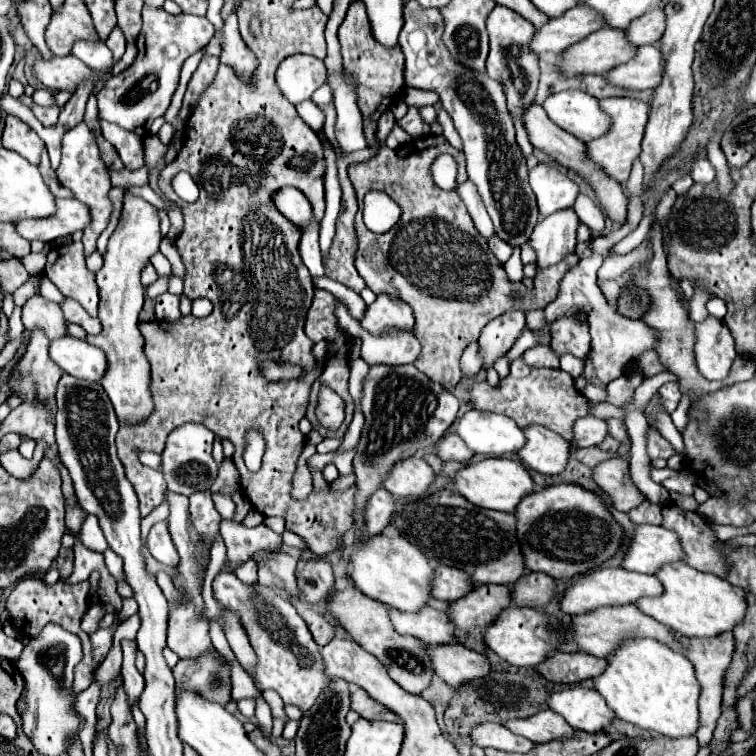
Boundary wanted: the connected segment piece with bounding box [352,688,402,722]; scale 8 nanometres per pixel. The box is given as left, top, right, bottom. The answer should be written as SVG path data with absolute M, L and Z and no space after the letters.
M358 688L352 694L352 710L356 710L366 720L388 720L388 722L402 722L398 716L394 716L392 710L384 708L376 700L372 700L362 688Z

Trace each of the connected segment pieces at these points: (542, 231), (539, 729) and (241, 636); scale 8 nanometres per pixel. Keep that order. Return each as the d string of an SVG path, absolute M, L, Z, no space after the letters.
M564 210L564 212L554 212L552 216L546 216L536 224L530 244L536 250L536 260L538 266L550 266L560 262L564 256L574 252L576 246L576 228L580 220L576 212Z
M544 710L538 712L530 718L524 720L508 720L504 724L508 730L512 730L514 734L526 736L532 742L550 742L550 740L562 740L562 738L572 738L578 730L572 728L570 724L566 724L566 720L552 712L552 710Z
M226 608L226 614L224 614L224 632L232 652L236 654L236 660L252 676L252 668L256 666L256 654L250 646L248 634L244 632L244 626L240 624L240 616L230 608Z

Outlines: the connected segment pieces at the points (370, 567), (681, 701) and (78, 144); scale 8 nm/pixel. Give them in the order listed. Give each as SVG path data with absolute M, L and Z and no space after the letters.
M370 536L368 544L354 546L350 562L350 578L358 586L358 590L396 610L418 612L432 598L430 586L434 578L434 568L428 564L426 556L402 536Z
M628 640L622 644L612 658L608 658L608 668L604 674L594 678L596 690L604 696L606 704L616 712L620 720L632 722L652 734L662 734L668 738L682 738L692 736L700 728L700 712L698 712L698 698L700 698L700 682L696 680L692 662L674 652L672 648L660 644L658 640Z
M80 122L70 132L64 134L64 140L62 140L62 162L60 162L58 170L56 170L56 174L58 174L58 180L66 188L70 188L74 192L74 196L80 202L84 202L90 208L90 212L92 212L92 222L84 230L84 238L82 238L84 254L90 256L96 250L96 240L102 234L102 230L108 226L108 220L110 220L110 214L112 214L112 202L108 200L108 190L112 188L112 184L110 184L110 178L108 178L108 168L106 168L106 164L102 162L102 158L98 154L96 140L94 140L92 132L88 130L88 126L84 122Z

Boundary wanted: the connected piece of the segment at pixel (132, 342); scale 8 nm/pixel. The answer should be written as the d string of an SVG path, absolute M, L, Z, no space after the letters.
M126 194L122 218L110 236L108 252L104 254L104 266L96 274L100 288L100 322L104 330L98 336L88 336L86 342L102 348L108 356L108 370L102 378L102 386L116 410L120 422L140 424L152 414L152 392L150 392L150 364L144 356L144 338L138 330L138 314L144 302L144 286L140 284L140 272L150 262L150 256L160 246L160 218L158 208L140 196Z

